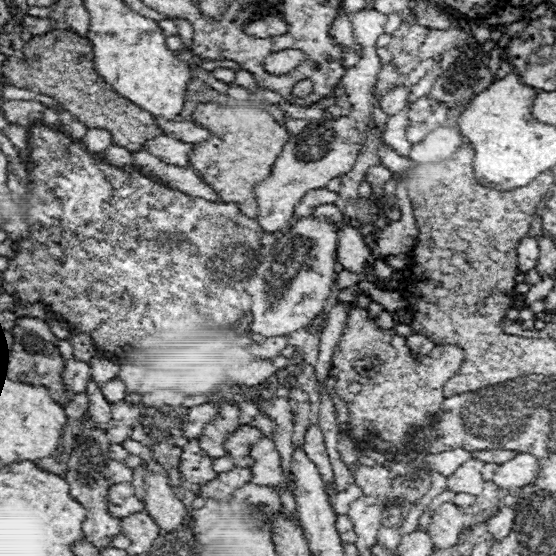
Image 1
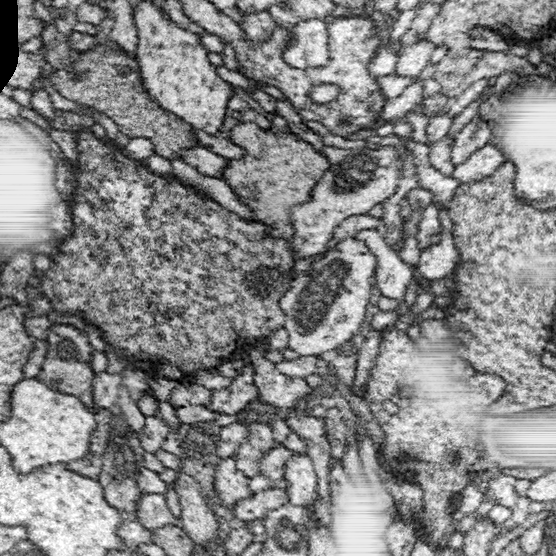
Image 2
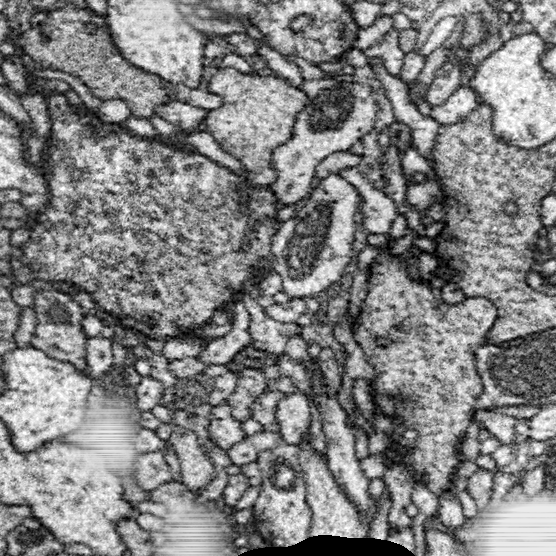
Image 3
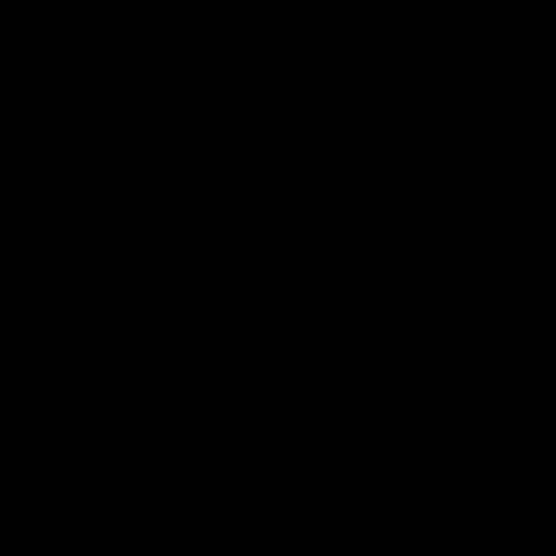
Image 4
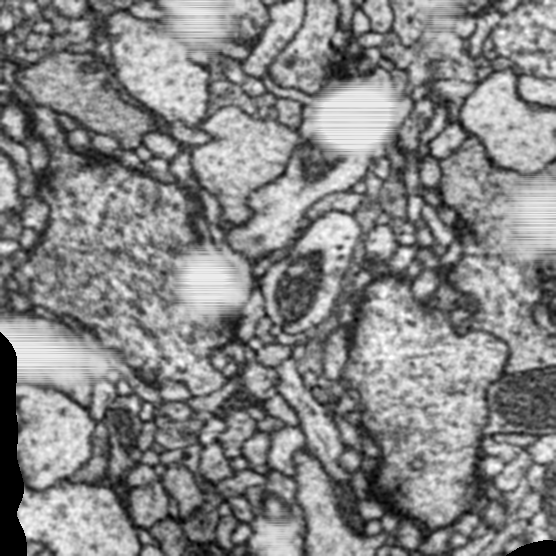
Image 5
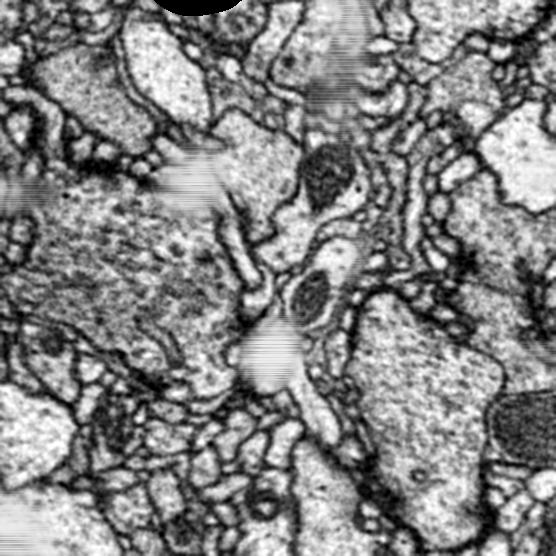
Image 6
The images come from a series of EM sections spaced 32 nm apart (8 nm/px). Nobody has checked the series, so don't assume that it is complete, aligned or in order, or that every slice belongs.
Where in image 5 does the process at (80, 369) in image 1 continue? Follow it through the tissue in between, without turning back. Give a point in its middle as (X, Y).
(105, 393)

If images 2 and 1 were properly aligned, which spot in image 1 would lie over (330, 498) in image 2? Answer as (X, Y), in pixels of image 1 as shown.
(291, 476)

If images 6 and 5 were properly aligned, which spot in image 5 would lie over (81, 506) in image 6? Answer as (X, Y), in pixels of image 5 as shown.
(102, 505)

